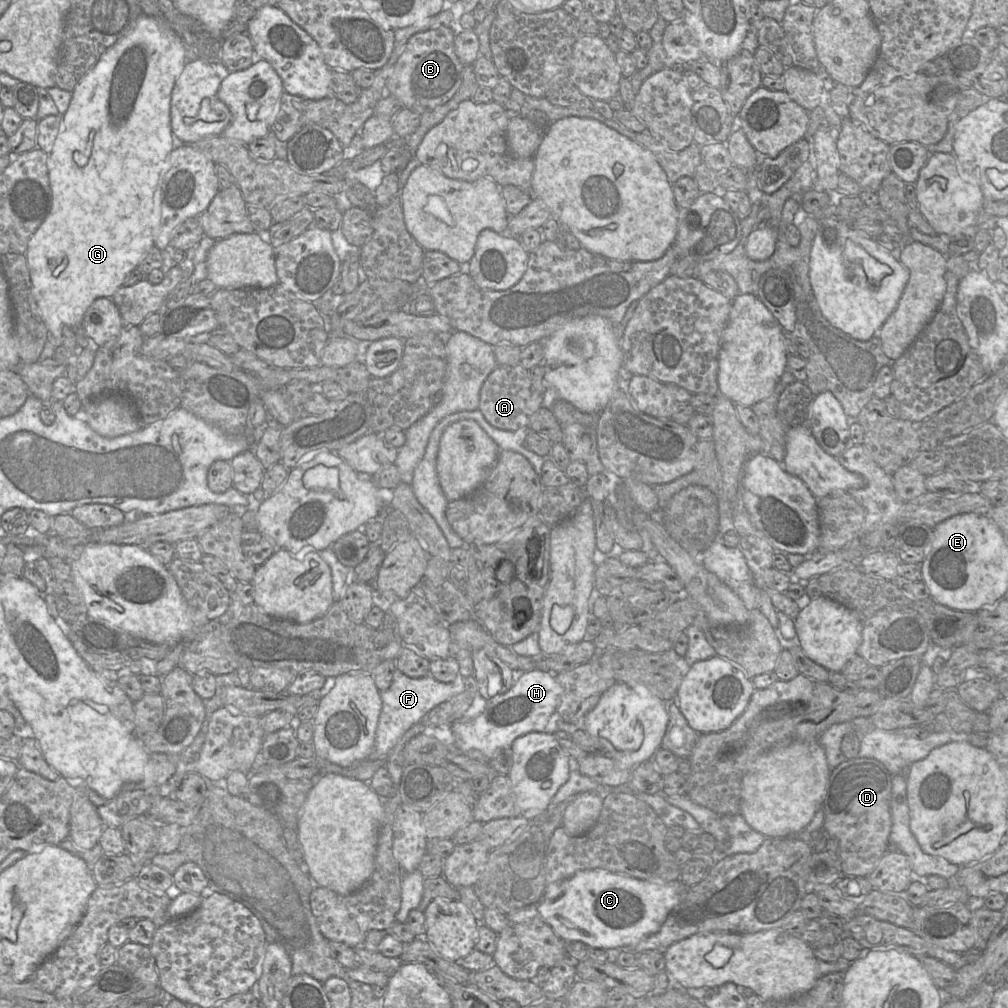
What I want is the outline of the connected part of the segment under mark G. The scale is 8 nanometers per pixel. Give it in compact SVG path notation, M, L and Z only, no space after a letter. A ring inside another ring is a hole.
M142 13L137 18L133 29L129 30L102 54L98 62L72 92L70 105L62 116L60 132L48 157L51 208L44 221L31 236L25 253L34 300L49 336L55 339L58 338L62 327L73 327L81 324L86 310L96 299L100 297L111 298L123 286L126 276L140 264L149 250L155 246L161 218L161 183L165 173L170 168L169 155L174 148L173 132L170 124L171 94L176 79L183 71L185 64L185 44L182 39L169 27L165 20L158 20ZM75 151L82 152L88 158L88 163L84 167L79 167L73 160Z

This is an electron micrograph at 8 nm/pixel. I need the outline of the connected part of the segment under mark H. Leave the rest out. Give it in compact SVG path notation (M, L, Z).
M540 669L525 671L521 677L503 694L491 698L484 711L474 719L460 719L451 724L455 746L463 753L477 749L491 759L498 749L511 748L513 741L529 732L543 732L550 716L556 711L561 695L561 686L553 673Z

